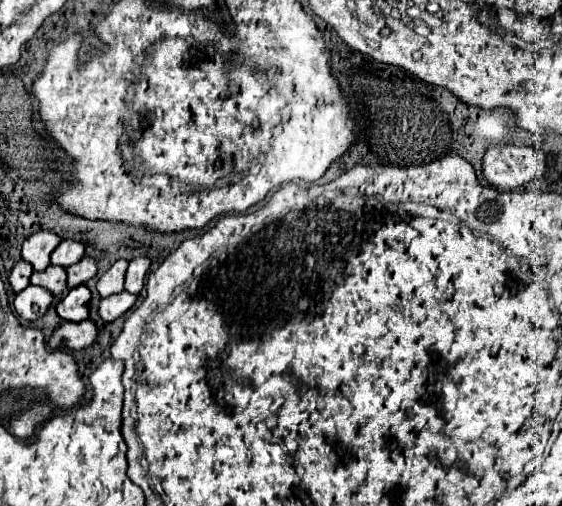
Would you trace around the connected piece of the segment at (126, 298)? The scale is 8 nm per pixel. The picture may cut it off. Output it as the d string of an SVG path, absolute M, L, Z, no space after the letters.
M124 291L120 295L110 295L106 299L100 299L100 303L98 303L98 315L100 315L102 321L110 323L110 321L118 319L120 315L124 315L136 303L136 299L138 297L134 297L128 291Z

